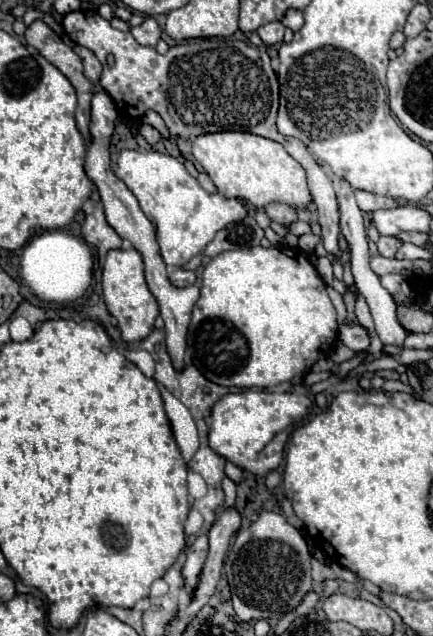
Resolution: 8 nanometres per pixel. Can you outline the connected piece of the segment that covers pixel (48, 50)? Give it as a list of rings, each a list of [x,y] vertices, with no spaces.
[[[34,20],[26,30],[26,42],[34,46],[50,64],[54,64],[76,88],[78,106],[76,106],[76,124],[86,140],[88,136],[88,122],[90,122],[90,100],[92,100],[92,84],[82,74],[82,60],[80,56],[66,46],[60,36],[44,22]]]

